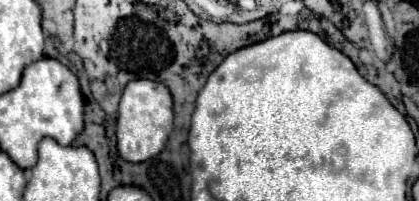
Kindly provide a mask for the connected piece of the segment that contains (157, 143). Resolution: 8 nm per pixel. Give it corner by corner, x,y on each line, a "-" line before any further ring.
135,79
123,89
117,111
117,149
125,161
141,163
157,157
173,131
173,99
161,81

